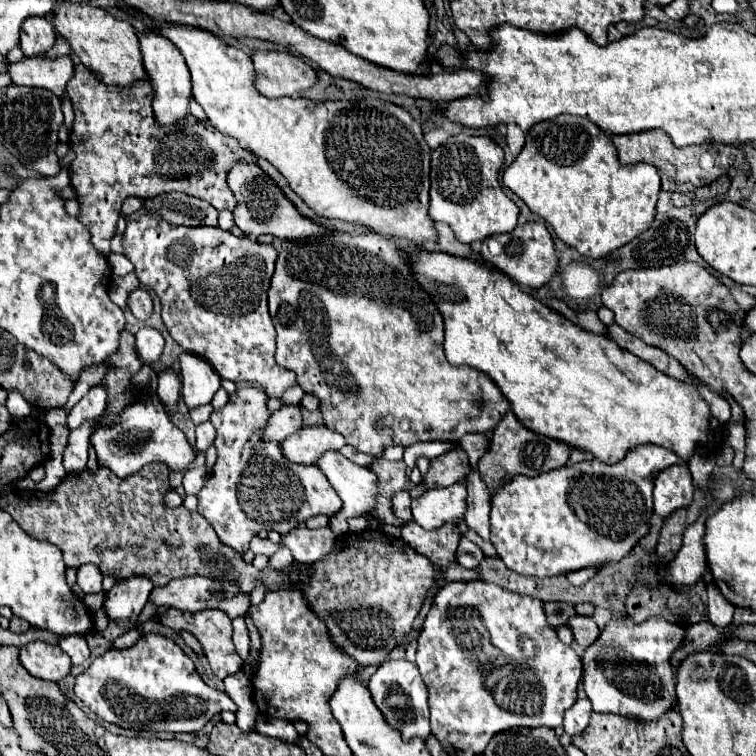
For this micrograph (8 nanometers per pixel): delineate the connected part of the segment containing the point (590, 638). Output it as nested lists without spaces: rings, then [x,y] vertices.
[[[573,616],[569,620],[569,626],[571,626],[573,634],[575,634],[575,640],[583,648],[589,648],[597,640],[597,636],[601,634],[599,628],[597,628],[597,624],[595,624],[595,620],[587,618],[587,616]]]

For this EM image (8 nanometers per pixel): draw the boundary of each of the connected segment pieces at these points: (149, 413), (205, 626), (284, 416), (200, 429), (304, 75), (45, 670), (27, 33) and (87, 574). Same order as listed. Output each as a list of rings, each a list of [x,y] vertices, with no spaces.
[[[147,394],[123,410],[121,422],[99,426],[91,434],[91,444],[97,454],[97,464],[109,468],[119,478],[129,478],[149,462],[163,462],[169,470],[185,470],[197,456],[187,436],[171,422],[163,402],[155,394]]]
[[[169,608],[163,616],[161,616],[161,624],[163,626],[169,626],[173,630],[187,630],[191,632],[203,646],[205,650],[205,656],[209,660],[209,666],[211,670],[223,680],[225,676],[229,674],[235,674],[241,670],[243,666],[243,660],[239,658],[239,654],[235,652],[235,646],[231,642],[231,618],[221,612],[221,610],[201,610],[201,612],[183,612],[183,610],[177,610],[177,608]]]
[[[281,406],[277,412],[269,416],[267,426],[263,430],[263,440],[279,442],[279,440],[285,440],[289,434],[297,432],[299,428],[301,428],[299,406]]]
[[[203,422],[197,426],[197,442],[195,442],[195,448],[199,452],[205,452],[215,440],[215,428],[211,422]]]
[[[255,52],[255,86],[267,98],[295,96],[317,84],[317,72],[291,52]]]
[[[31,642],[21,648],[19,652],[21,664],[41,680],[59,682],[71,670],[71,660],[67,654],[61,652],[59,646],[47,642]]]
[[[33,16],[21,26],[19,48],[25,56],[41,56],[55,44],[55,30],[47,18]]]
[[[83,564],[83,566],[79,566],[77,584],[81,586],[81,590],[85,594],[99,592],[101,590],[101,580],[103,580],[103,574],[101,574],[99,566],[95,566],[95,564]]]

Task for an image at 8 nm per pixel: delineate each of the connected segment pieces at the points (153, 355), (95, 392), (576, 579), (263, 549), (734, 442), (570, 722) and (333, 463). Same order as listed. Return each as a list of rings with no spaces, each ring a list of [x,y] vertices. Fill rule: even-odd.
[[[141,328],[137,334],[135,334],[135,346],[137,346],[137,352],[147,360],[147,362],[155,362],[161,352],[163,352],[163,336],[155,330],[155,328]]]
[[[99,384],[99,386],[93,386],[93,388],[89,390],[89,394],[83,396],[83,398],[79,400],[79,404],[69,412],[69,416],[67,416],[69,428],[73,430],[73,428],[81,426],[83,420],[101,416],[103,410],[105,410],[105,404],[107,404],[107,388],[103,388],[101,384]]]
[[[583,568],[583,570],[575,570],[575,572],[569,572],[567,576],[569,576],[569,582],[571,584],[585,584],[591,576],[595,574],[595,568]]]
[[[255,536],[255,540],[251,540],[251,552],[253,554],[265,554],[265,556],[273,556],[279,550],[279,544],[273,544],[269,540],[261,540]]]
[[[727,422],[727,444],[731,444],[731,448],[735,450],[735,460],[732,462],[735,470],[741,470],[743,466],[743,456],[745,456],[743,440],[745,440],[745,426]]]
[[[579,698],[567,712],[565,712],[565,722],[563,722],[563,728],[569,736],[575,736],[579,732],[583,732],[589,724],[589,718],[591,718],[591,702],[589,698]]]
[[[327,450],[317,466],[343,500],[343,516],[369,514],[377,496],[377,476],[369,468],[353,464],[335,450]]]

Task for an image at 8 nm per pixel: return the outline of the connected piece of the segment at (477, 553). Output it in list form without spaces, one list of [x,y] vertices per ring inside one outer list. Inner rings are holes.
[[[465,536],[459,542],[457,548],[457,560],[465,560],[465,568],[475,568],[475,564],[479,564],[479,560],[483,560],[483,552],[477,544],[473,544],[471,540],[467,540]]]

